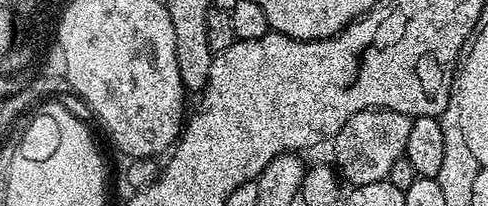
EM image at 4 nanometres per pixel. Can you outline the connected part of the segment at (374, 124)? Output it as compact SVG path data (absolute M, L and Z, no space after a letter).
M367 108L354 114L331 141L335 171L341 177L344 175L352 186L370 186L370 182L387 180L394 162L404 159L412 122L413 117L385 108Z

